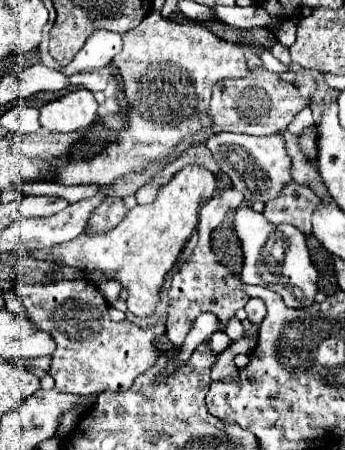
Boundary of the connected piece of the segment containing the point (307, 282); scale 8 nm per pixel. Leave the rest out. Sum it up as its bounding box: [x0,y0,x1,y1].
[233,205,317,307]

